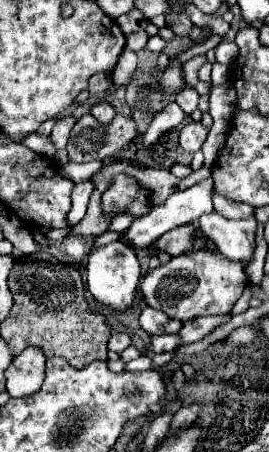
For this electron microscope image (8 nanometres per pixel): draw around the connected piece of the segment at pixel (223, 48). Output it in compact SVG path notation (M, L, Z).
M221 41L217 47L215 47L215 59L219 63L225 63L225 65L231 65L237 57L237 45L235 41Z

